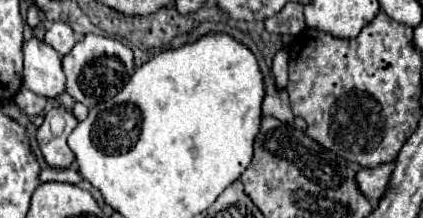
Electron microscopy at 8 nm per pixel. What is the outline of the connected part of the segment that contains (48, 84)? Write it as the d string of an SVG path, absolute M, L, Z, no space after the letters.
M32 36L24 40L22 54L24 54L24 78L22 78L24 88L44 98L56 98L58 94L64 92L66 76L62 72L60 54L50 44Z

